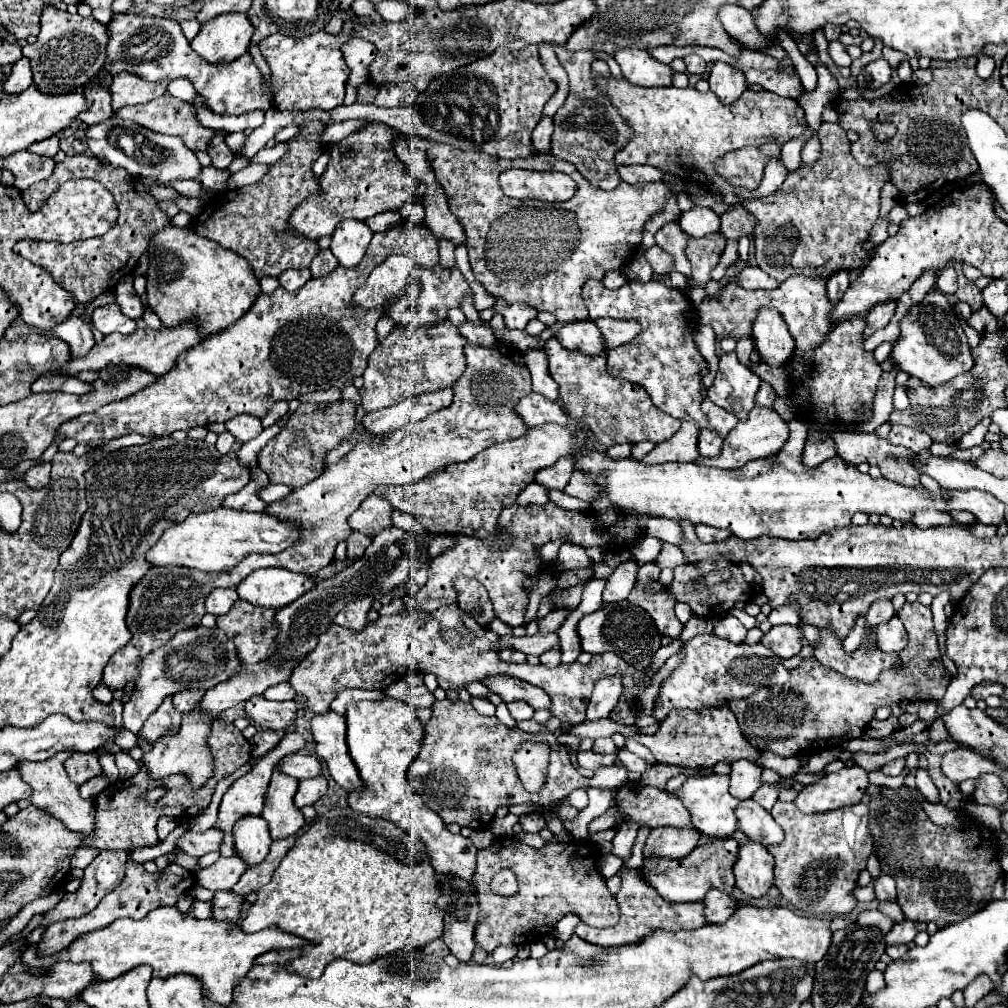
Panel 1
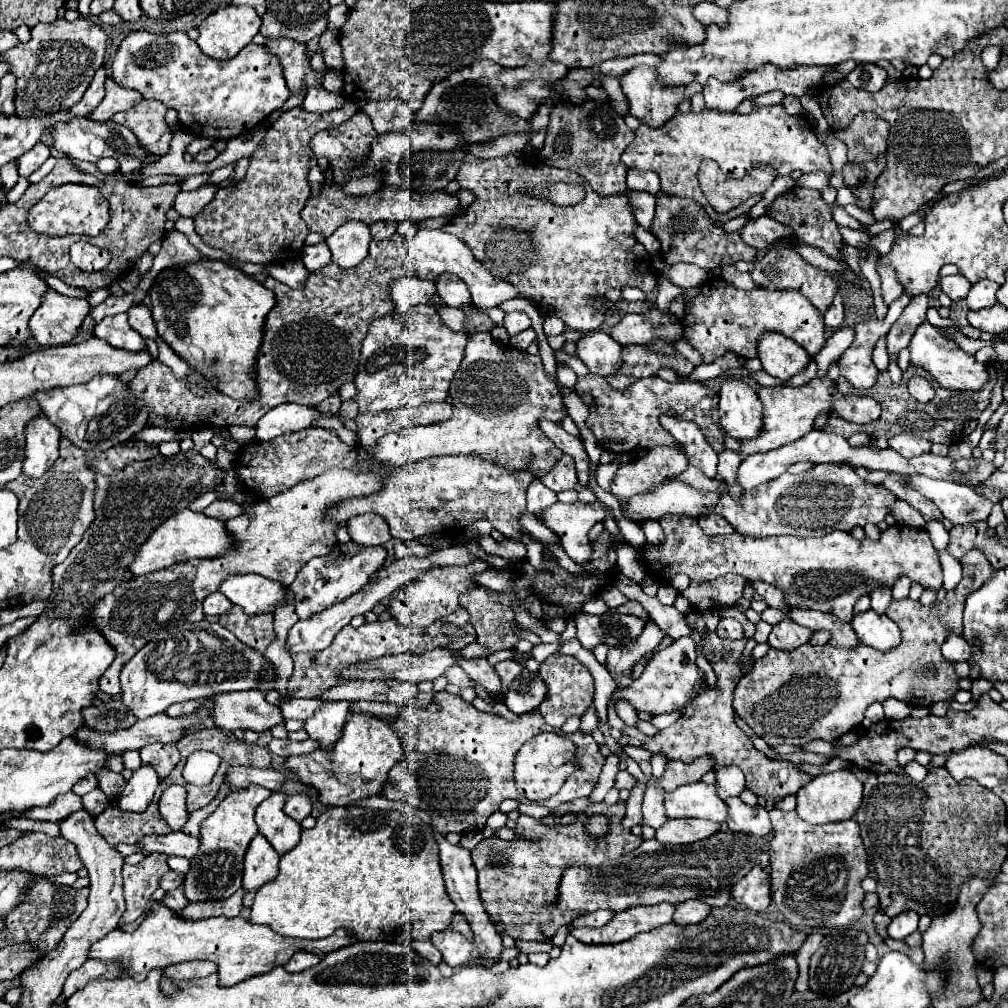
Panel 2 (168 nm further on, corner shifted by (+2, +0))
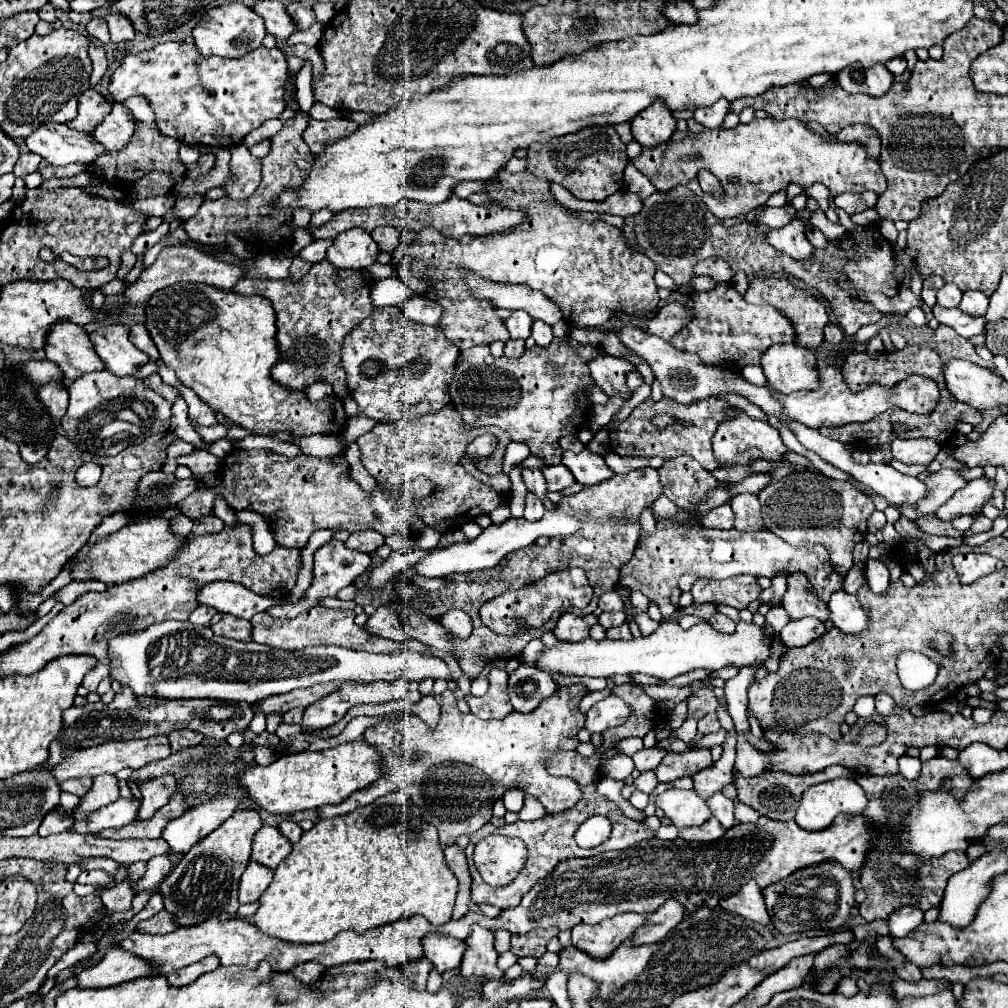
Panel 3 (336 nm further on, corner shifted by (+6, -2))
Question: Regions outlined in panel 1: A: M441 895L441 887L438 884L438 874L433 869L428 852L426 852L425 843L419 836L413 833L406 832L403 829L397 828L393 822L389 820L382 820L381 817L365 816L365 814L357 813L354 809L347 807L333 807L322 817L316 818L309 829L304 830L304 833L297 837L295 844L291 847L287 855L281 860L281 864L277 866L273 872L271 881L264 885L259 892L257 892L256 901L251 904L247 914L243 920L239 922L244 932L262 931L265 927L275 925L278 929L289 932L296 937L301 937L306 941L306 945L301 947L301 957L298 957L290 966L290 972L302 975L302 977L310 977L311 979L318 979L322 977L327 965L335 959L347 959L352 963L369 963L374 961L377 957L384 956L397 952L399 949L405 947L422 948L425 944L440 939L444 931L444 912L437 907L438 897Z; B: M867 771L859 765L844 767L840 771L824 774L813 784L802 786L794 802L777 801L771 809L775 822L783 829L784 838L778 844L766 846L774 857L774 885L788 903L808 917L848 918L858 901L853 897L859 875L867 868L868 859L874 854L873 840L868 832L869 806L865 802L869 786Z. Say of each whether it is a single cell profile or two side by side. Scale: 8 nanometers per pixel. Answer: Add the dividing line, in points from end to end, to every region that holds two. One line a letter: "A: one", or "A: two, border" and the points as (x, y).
A: one
B: two, border (794, 801), (805, 813), (824, 812), (864, 801)

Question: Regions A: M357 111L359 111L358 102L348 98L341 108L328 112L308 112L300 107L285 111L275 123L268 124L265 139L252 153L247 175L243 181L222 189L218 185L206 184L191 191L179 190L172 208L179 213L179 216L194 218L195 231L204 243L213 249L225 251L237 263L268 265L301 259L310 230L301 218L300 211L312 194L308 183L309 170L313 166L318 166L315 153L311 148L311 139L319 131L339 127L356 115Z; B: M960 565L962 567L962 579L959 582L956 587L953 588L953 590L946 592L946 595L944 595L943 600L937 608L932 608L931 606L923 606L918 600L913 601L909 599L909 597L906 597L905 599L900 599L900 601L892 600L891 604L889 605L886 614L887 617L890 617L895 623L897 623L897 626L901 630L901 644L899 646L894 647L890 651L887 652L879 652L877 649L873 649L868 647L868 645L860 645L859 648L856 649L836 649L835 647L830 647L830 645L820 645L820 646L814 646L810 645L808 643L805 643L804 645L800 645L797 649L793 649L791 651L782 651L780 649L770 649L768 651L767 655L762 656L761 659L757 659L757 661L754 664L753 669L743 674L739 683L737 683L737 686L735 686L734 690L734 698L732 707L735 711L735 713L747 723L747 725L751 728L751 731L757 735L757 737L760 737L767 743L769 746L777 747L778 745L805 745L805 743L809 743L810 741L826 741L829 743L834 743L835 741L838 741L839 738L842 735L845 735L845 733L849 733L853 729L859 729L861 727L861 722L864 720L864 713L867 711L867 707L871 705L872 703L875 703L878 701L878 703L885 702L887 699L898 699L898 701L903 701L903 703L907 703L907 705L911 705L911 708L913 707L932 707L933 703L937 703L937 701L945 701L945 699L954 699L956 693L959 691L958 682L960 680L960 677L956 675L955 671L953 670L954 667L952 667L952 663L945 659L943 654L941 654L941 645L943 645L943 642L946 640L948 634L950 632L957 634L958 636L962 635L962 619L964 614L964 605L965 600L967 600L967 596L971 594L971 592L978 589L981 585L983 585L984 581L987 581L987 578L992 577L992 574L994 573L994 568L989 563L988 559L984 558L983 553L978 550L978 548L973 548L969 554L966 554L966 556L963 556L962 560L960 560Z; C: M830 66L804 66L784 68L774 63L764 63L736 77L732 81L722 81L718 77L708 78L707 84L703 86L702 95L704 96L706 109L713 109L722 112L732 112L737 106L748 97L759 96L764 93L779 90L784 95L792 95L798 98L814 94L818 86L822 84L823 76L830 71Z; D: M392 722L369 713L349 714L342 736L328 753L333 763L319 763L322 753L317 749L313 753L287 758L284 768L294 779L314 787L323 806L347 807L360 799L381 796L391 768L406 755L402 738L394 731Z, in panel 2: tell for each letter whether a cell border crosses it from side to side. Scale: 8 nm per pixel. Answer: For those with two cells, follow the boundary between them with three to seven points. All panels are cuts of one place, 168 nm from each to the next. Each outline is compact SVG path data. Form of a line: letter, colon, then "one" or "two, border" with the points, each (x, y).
A: two, border (220, 188), (214, 194), (214, 197), (193, 217)
B: one
C: one
D: one

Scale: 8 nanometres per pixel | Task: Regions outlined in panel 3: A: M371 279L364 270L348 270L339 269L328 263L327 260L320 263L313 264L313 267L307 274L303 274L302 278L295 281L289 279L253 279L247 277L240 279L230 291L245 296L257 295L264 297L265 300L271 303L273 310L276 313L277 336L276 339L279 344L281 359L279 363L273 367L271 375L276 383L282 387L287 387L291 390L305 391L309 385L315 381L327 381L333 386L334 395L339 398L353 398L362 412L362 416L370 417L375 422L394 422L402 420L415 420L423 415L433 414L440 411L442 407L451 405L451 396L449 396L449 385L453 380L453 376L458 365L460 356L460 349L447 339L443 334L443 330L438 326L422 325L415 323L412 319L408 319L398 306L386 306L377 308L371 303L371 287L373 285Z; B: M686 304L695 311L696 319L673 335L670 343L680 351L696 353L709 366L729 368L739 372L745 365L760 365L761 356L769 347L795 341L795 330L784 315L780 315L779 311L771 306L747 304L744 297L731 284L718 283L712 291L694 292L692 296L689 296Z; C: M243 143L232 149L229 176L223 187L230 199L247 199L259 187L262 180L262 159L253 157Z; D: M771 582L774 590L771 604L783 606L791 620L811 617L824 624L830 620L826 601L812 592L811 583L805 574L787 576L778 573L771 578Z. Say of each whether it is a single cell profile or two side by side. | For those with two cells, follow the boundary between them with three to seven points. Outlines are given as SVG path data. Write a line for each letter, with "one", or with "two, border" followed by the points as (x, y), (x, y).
A: two, border (374, 307), (342, 340), (340, 363), (344, 370), (346, 386), (350, 395)
B: one
C: one
D: two, border (787, 576), (786, 588), (780, 599), (781, 605)

